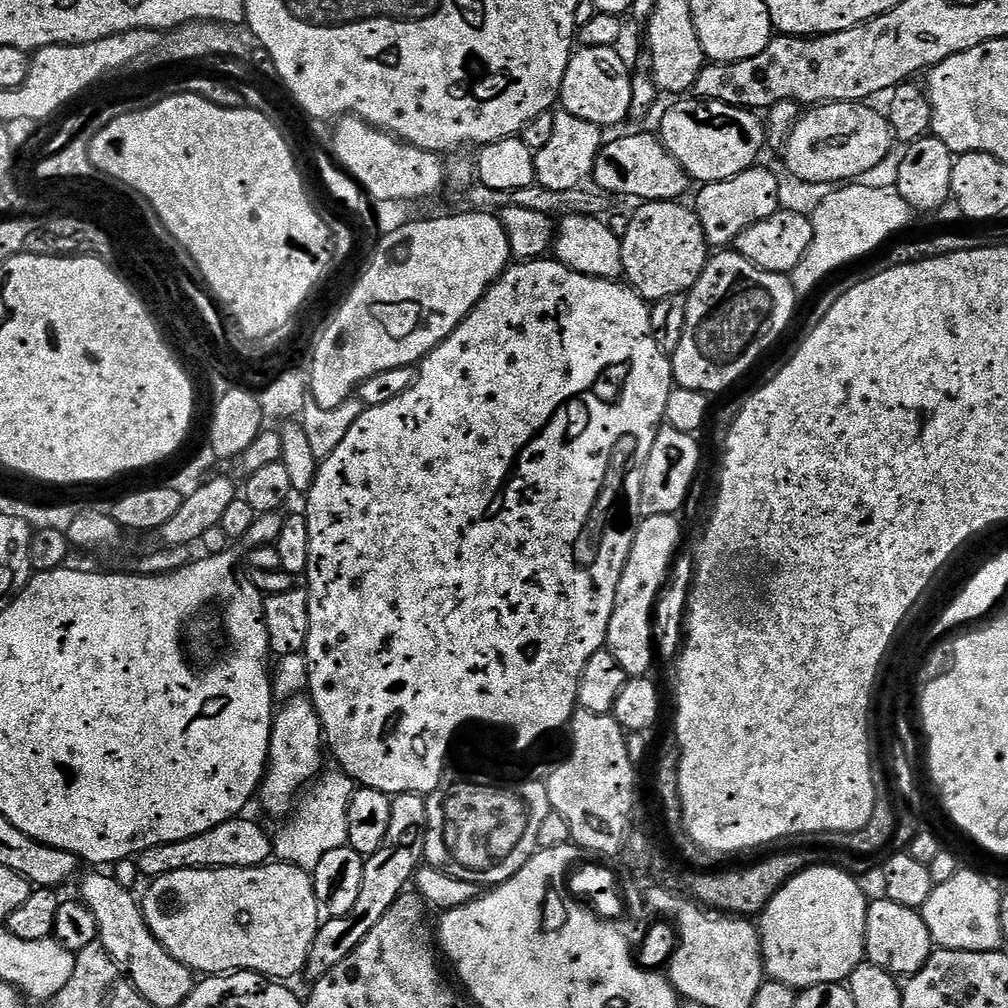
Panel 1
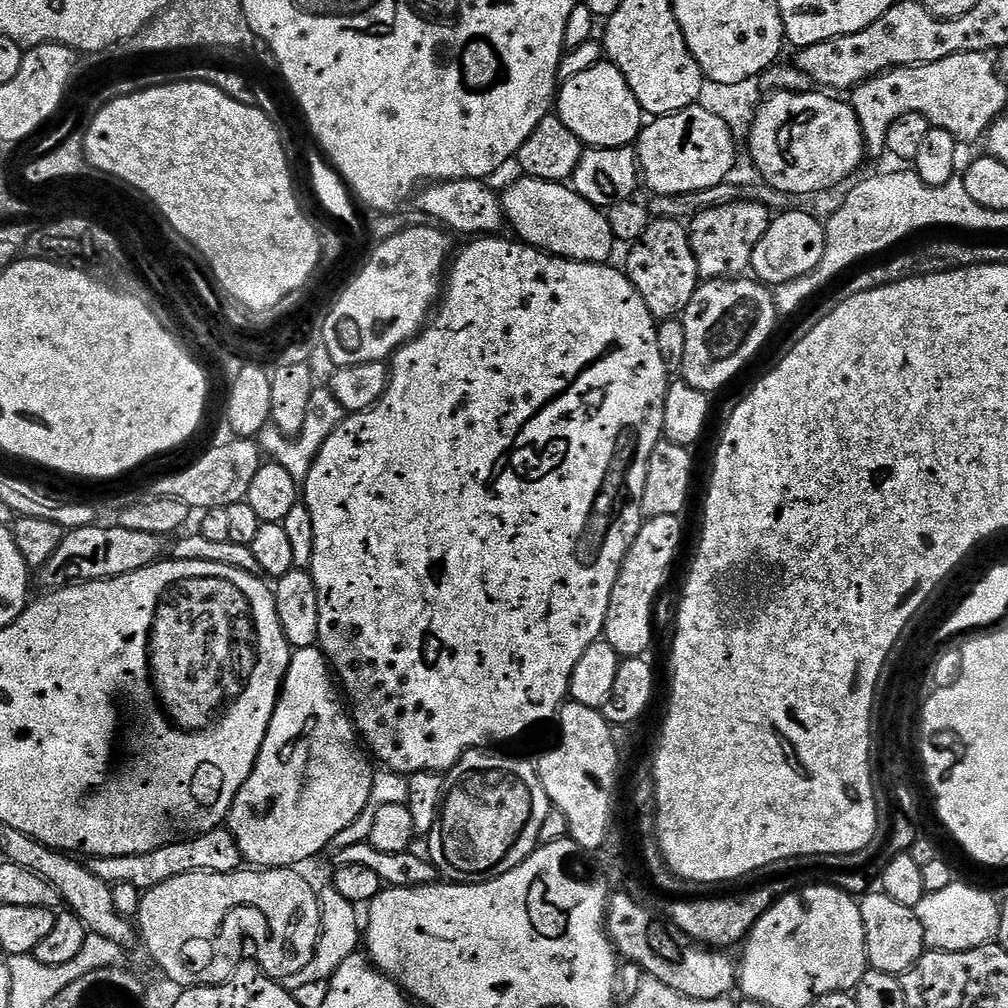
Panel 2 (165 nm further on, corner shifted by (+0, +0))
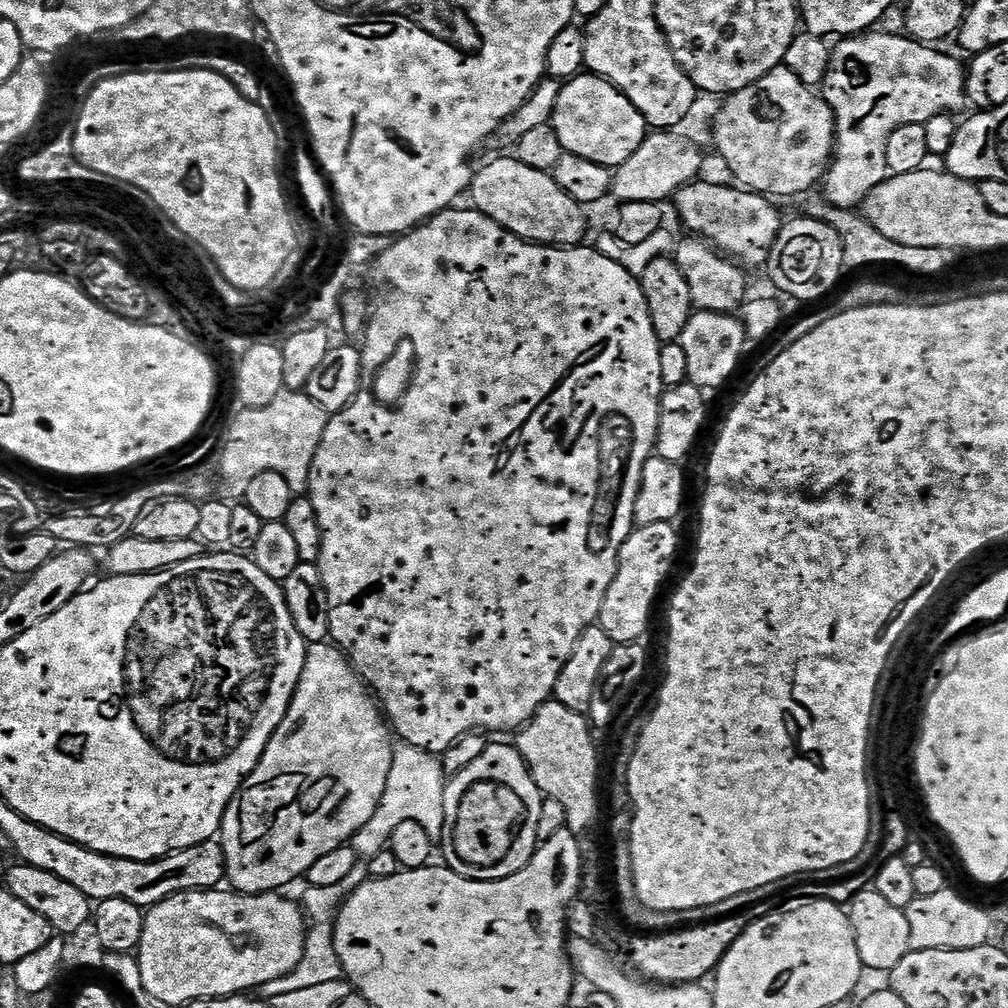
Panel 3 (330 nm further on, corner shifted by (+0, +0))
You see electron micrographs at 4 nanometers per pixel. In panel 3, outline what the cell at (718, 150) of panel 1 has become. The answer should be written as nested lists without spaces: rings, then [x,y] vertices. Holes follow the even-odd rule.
[[[668,130],[653,131],[622,162],[620,168],[615,169],[612,178],[611,199],[625,204],[626,202],[668,202],[675,197],[676,193],[686,185],[693,183],[701,175],[701,168],[704,165],[705,157],[700,154],[701,149],[685,140],[680,140]]]

